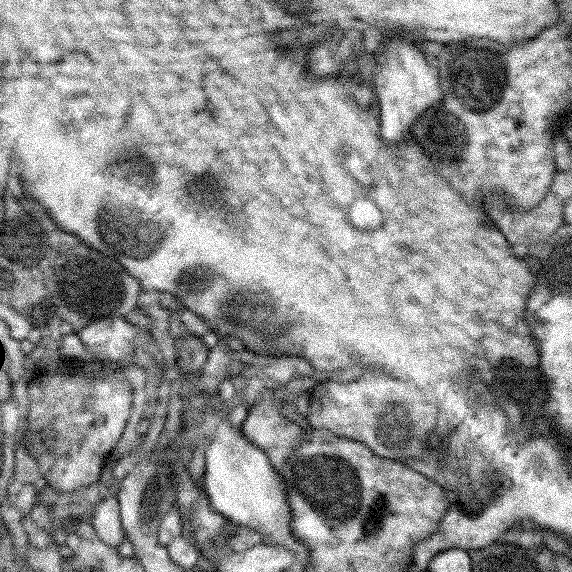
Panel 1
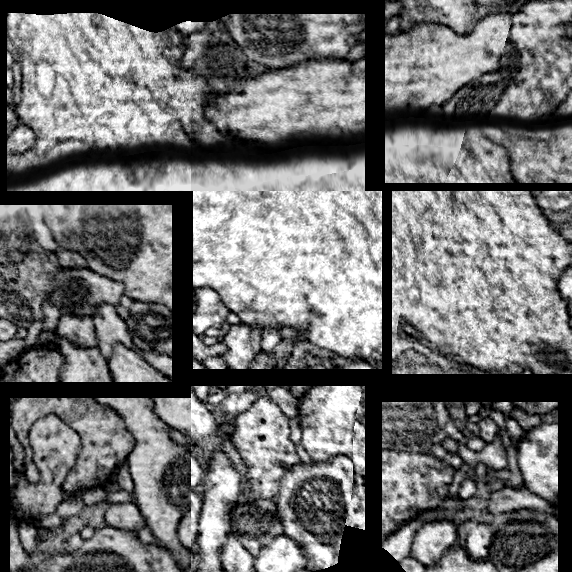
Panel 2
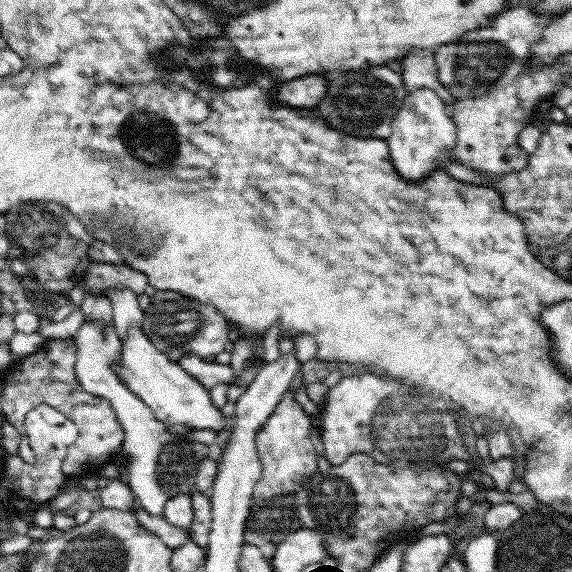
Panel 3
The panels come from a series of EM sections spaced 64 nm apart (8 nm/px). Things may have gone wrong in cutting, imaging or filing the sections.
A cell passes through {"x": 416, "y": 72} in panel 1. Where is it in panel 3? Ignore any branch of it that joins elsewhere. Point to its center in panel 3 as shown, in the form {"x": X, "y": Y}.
{"x": 422, "y": 134}

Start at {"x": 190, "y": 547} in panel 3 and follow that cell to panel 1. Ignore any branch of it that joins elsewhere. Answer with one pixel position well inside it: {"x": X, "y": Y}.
{"x": 181, "y": 552}

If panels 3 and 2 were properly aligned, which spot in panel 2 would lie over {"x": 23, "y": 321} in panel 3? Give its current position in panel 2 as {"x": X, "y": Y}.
{"x": 2, "y": 328}

